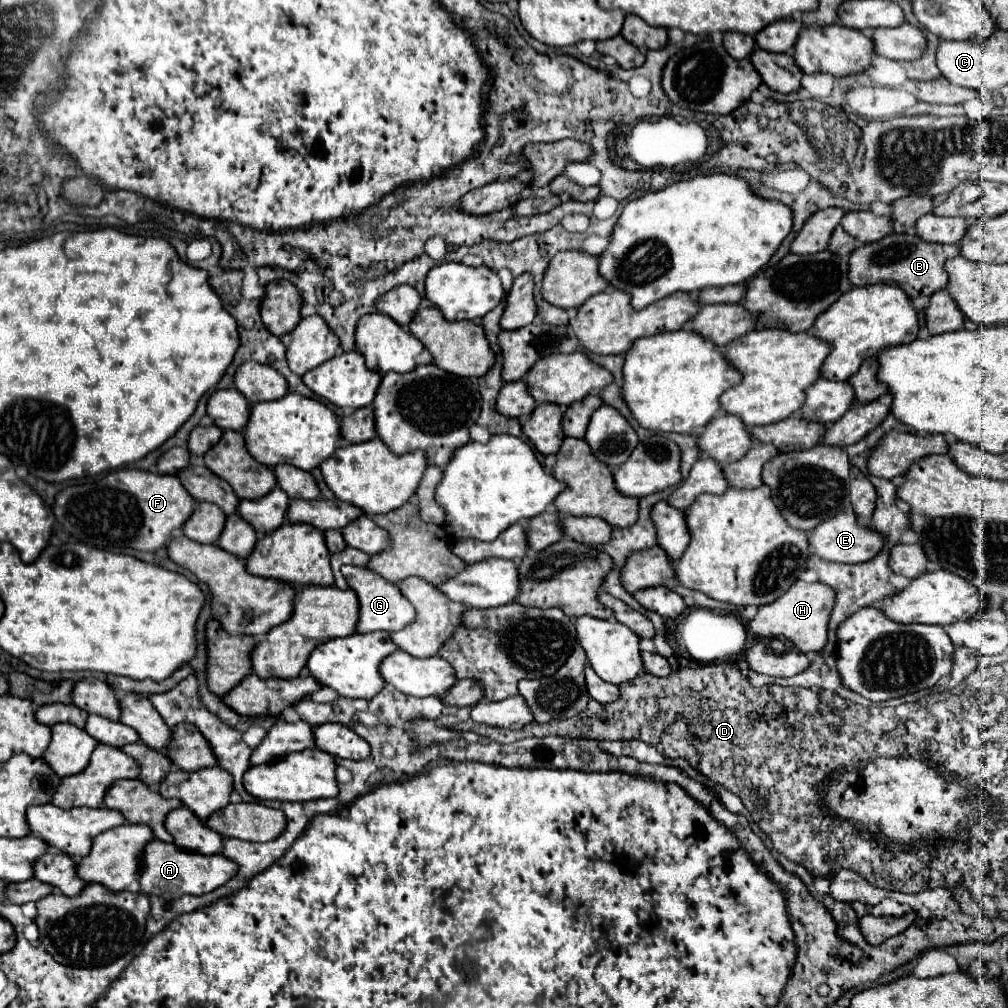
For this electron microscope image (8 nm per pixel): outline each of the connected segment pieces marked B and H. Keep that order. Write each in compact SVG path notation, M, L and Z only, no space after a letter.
M889 234L873 244L863 244L855 248L849 256L849 276L851 286L869 284L895 284L909 298L931 296L945 288L947 272L943 268L945 260L959 256L957 244L929 244L919 240L915 234Z
M799 580L783 596L779 596L779 600L761 606L757 610L757 616L749 620L747 630L765 638L783 636L803 654L819 652L827 642L827 622L829 622L833 604L835 604L835 592L831 588L827 588L821 582L807 584Z

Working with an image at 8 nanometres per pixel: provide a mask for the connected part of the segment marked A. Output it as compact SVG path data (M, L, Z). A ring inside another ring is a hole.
M153 838L153 840L149 840L149 844L145 844L143 854L141 854L141 874L139 874L141 888L139 888L139 892L163 896L163 900L175 900L185 894L201 896L201 894L213 892L215 888L229 882L231 876L235 876L235 872L237 872L237 866L221 854L203 856L203 854L195 854L195 852L183 852L183 850L175 848L173 844L165 844L165 842Z

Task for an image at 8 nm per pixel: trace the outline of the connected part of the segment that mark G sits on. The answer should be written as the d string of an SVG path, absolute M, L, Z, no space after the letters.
M343 566L341 572L347 578L349 588L357 594L357 600L359 600L359 620L357 620L355 632L359 632L359 634L377 632L377 630L397 632L397 630L405 628L411 620L415 620L415 608L411 606L411 602L407 602L403 598L403 594L397 590L395 584L391 584L385 578L377 576L375 572L367 572L367 568L359 568L359 566Z

